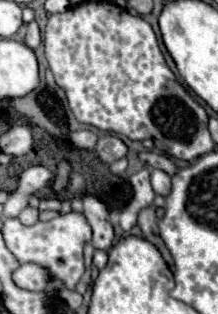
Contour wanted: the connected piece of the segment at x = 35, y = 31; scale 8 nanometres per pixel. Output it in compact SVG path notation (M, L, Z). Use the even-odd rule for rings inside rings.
M32 21L28 23L28 33L26 33L26 45L30 49L36 49L40 45L40 29L38 29L38 23Z

